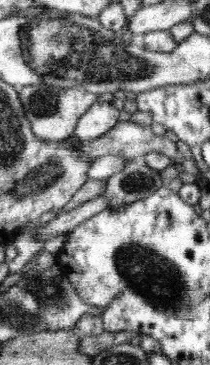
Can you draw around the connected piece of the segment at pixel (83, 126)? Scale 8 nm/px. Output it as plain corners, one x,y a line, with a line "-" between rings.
97,101
94,105
90,105
86,113
83,113
78,120
74,136
82,142
98,139
119,122
119,113
120,110
116,108
116,105

